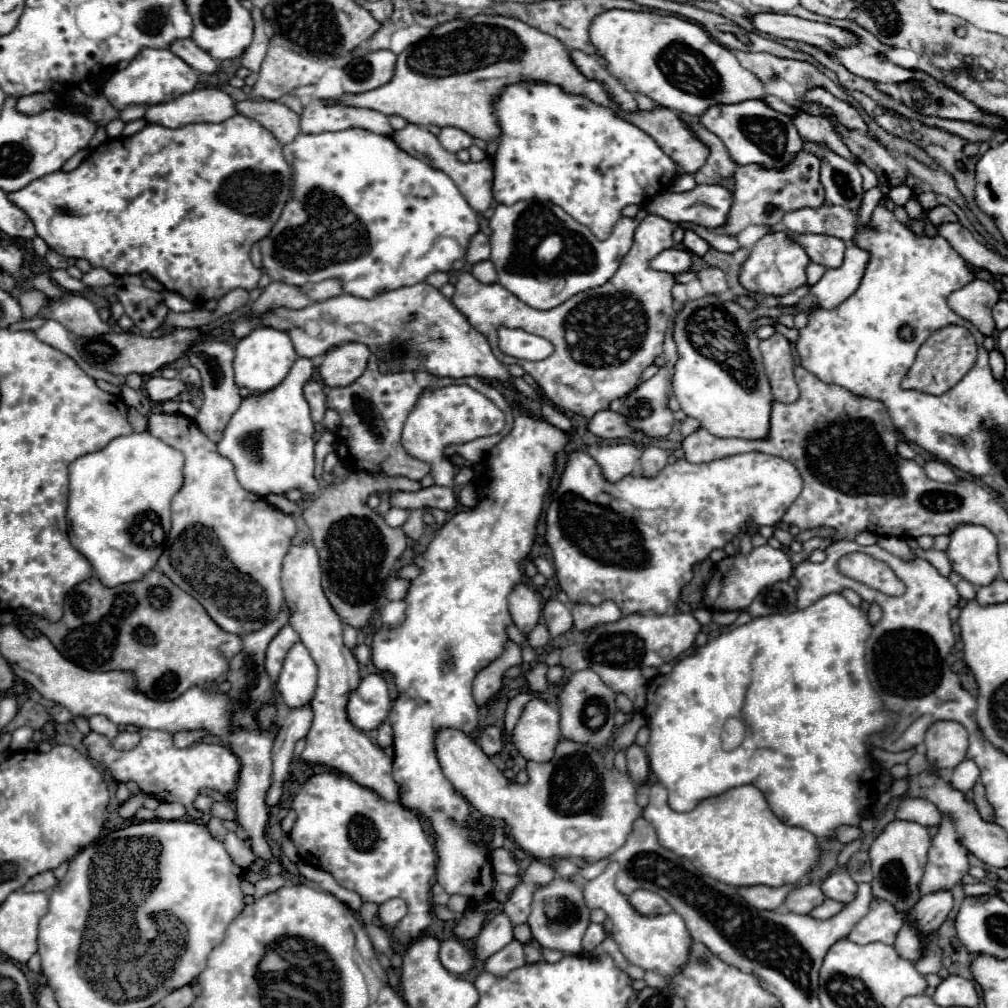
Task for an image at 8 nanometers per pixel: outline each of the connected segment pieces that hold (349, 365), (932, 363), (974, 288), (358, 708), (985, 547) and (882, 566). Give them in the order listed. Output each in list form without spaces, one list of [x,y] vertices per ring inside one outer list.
[[[361,342],[331,348],[319,364],[319,380],[325,386],[349,386],[365,372],[369,356],[371,350]]]
[[[945,326],[937,332],[933,332],[925,344],[919,348],[913,368],[909,370],[909,376],[913,376],[915,388],[929,394],[943,394],[949,388],[953,388],[975,364],[977,360],[977,346],[973,334],[963,326]]]
[[[975,278],[965,284],[961,290],[955,290],[947,302],[953,312],[971,320],[981,334],[991,336],[995,332],[995,322],[991,316],[991,308],[997,304],[999,292],[989,280]]]
[[[371,674],[361,680],[357,690],[353,690],[353,696],[347,704],[349,720],[363,732],[379,728],[389,712],[391,712],[393,700],[389,696],[387,684],[381,674]]]
[[[965,524],[951,534],[947,556],[953,570],[973,586],[987,586],[999,576],[997,538],[983,526]]]
[[[851,552],[843,556],[837,564],[843,576],[859,580],[869,588],[875,588],[889,596],[901,596],[905,592],[905,584],[895,576],[895,572],[881,560],[867,556],[863,552]]]

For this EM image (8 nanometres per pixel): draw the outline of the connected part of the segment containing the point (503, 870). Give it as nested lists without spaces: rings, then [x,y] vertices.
[[[499,848],[490,854],[491,865],[494,873],[517,875],[519,872],[518,861],[504,848]]]

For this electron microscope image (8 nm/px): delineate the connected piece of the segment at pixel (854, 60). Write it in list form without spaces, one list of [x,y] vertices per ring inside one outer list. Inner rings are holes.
[[[845,46],[845,48],[833,48],[829,52],[831,58],[839,60],[851,74],[875,80],[875,82],[907,82],[913,78],[911,70],[905,70],[897,64],[891,64],[887,60],[881,60],[879,56],[865,54],[859,46]]]

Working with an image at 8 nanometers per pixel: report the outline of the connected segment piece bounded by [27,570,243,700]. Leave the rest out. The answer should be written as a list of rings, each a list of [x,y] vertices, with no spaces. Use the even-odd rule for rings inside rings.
[[[149,570],[143,580],[121,584],[117,588],[105,588],[95,576],[91,576],[67,594],[65,614],[59,622],[51,624],[35,616],[27,616],[27,620],[33,622],[37,630],[77,666],[103,672],[129,668],[129,672],[137,672],[137,688],[147,696],[157,696],[161,700],[173,700],[173,696],[181,696],[181,692],[193,684],[219,684],[225,680],[229,670],[229,662],[219,648],[243,648],[237,634],[221,630],[193,596],[177,588],[163,572],[157,570]]]

